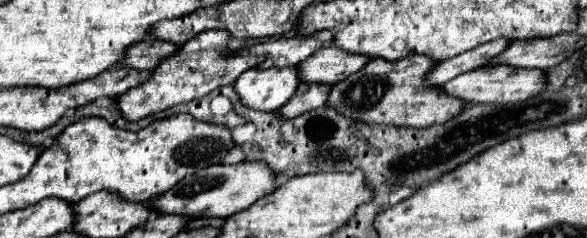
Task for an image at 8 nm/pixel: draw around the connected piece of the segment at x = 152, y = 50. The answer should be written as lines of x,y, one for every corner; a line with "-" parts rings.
142,40
126,50
122,66
136,70
150,70
154,64
158,64
158,56
164,56
166,52
174,52
174,48
176,46
166,40

